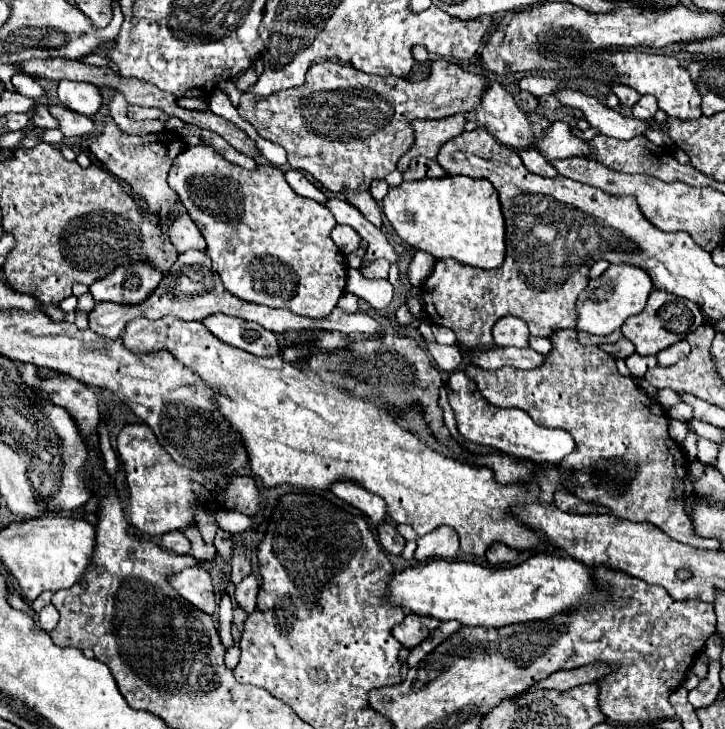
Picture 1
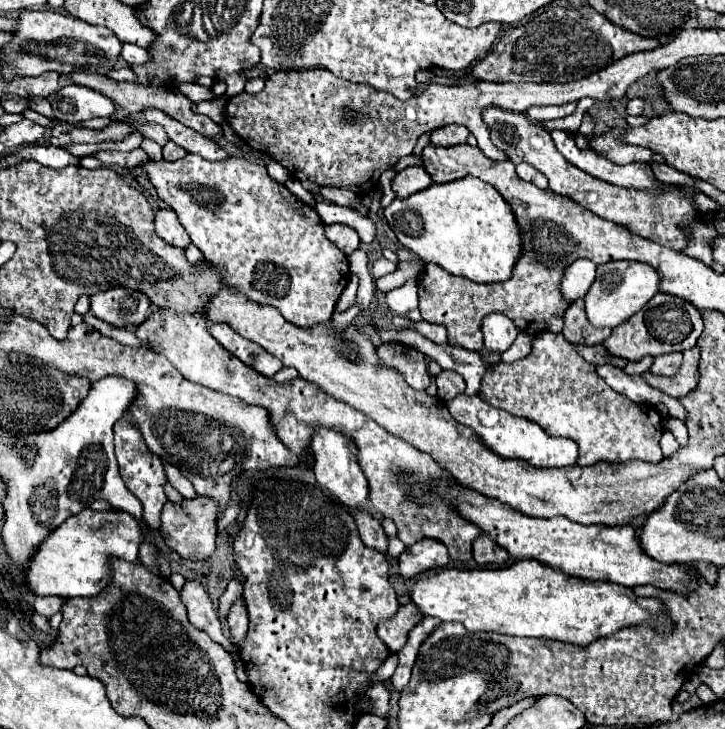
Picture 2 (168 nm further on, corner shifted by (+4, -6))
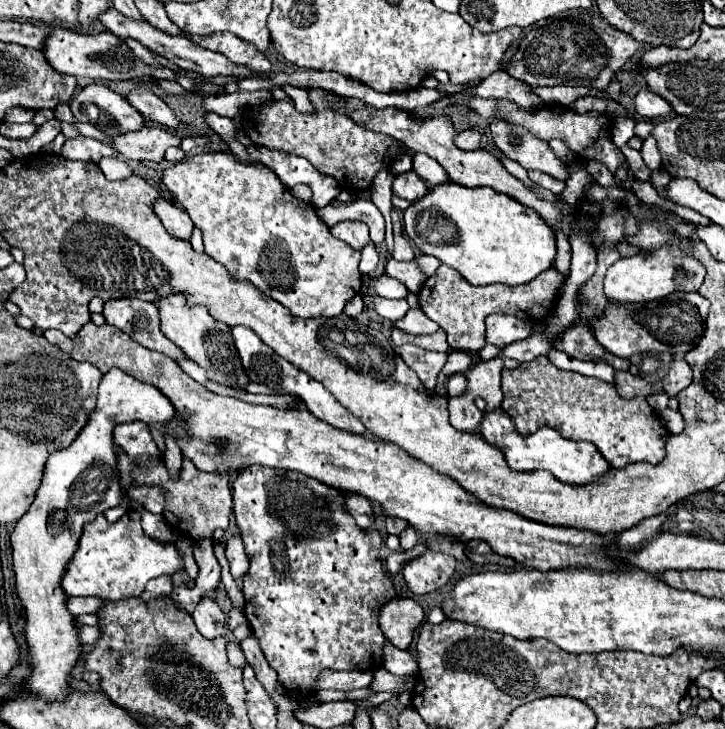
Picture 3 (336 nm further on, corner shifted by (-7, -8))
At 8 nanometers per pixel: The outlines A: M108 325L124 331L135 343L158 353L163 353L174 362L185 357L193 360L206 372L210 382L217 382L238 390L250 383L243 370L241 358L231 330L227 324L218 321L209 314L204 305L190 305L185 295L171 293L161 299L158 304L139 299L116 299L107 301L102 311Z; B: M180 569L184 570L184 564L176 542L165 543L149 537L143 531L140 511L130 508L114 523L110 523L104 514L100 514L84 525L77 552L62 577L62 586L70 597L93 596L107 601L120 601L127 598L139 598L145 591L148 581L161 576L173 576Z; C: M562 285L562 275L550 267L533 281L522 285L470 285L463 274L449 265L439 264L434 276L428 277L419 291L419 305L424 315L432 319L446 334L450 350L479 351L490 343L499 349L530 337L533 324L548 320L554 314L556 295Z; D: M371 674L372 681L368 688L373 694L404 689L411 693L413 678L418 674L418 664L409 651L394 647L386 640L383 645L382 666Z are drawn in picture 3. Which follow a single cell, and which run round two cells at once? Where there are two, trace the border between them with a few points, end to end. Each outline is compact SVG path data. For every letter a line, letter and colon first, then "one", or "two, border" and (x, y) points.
A: two, border (156, 304), (159, 329), (186, 356)
B: one
C: two, border (531, 326), (516, 315), (491, 313), (484, 319), (484, 340), (486, 342)
D: two, border (381, 666), (399, 676), (412, 678)

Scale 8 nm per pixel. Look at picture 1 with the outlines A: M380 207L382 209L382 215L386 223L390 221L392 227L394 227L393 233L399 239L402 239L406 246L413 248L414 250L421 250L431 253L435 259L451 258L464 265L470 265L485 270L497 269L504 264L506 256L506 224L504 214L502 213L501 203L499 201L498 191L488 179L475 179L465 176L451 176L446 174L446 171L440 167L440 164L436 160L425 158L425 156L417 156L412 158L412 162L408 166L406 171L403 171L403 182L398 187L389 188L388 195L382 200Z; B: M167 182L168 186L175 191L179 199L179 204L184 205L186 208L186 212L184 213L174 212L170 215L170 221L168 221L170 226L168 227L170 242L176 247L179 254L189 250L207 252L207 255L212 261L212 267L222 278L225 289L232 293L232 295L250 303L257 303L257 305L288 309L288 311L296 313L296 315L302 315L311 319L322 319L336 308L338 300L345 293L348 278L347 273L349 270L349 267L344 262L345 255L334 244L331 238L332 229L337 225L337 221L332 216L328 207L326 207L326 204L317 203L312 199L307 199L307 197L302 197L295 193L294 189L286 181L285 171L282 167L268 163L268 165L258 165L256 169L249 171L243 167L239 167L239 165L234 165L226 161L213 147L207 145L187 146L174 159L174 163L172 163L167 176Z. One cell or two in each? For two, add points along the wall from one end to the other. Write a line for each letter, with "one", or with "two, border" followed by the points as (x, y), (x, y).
A: two, border (447, 174), (440, 177), (426, 177), (403, 181)
B: two, border (187, 212), (187, 215), (197, 226), (206, 244), (206, 251)

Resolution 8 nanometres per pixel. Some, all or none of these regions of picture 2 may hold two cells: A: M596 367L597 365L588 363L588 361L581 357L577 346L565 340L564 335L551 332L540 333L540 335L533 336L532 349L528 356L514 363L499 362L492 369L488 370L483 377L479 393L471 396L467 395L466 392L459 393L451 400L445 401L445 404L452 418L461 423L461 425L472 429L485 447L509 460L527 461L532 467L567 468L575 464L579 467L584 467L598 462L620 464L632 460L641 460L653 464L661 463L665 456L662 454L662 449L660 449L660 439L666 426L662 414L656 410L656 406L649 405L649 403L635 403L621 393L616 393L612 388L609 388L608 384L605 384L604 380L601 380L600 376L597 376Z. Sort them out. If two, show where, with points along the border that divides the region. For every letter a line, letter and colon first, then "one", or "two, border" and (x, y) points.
A: two, border (477, 394), (497, 408), (536, 422), (552, 436), (571, 438), (578, 448), (577, 463)

